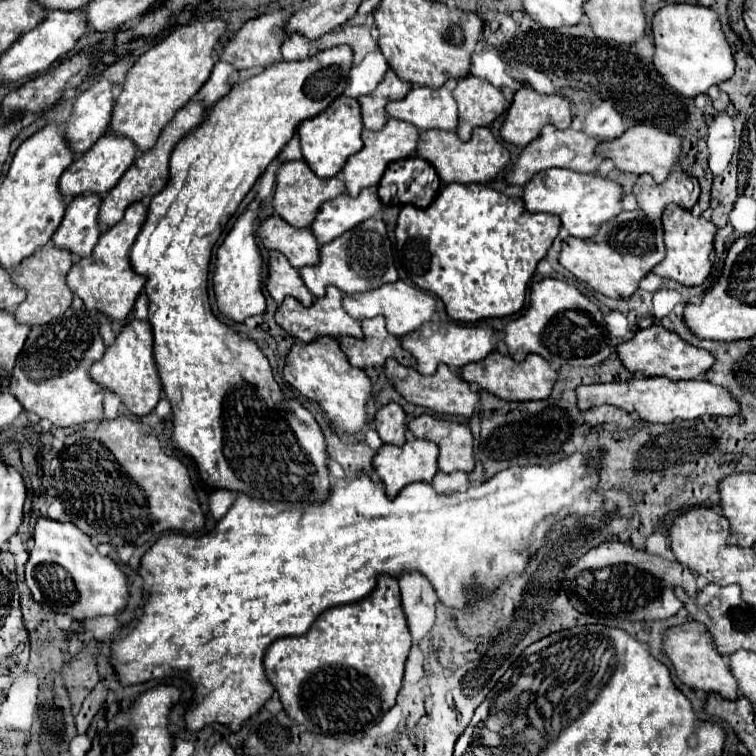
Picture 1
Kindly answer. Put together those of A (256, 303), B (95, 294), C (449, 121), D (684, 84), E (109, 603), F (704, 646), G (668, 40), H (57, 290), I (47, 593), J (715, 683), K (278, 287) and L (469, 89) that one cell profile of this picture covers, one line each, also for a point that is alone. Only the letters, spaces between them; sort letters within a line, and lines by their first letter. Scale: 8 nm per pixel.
A
B
C
D G
E I
F J
H
K
L

